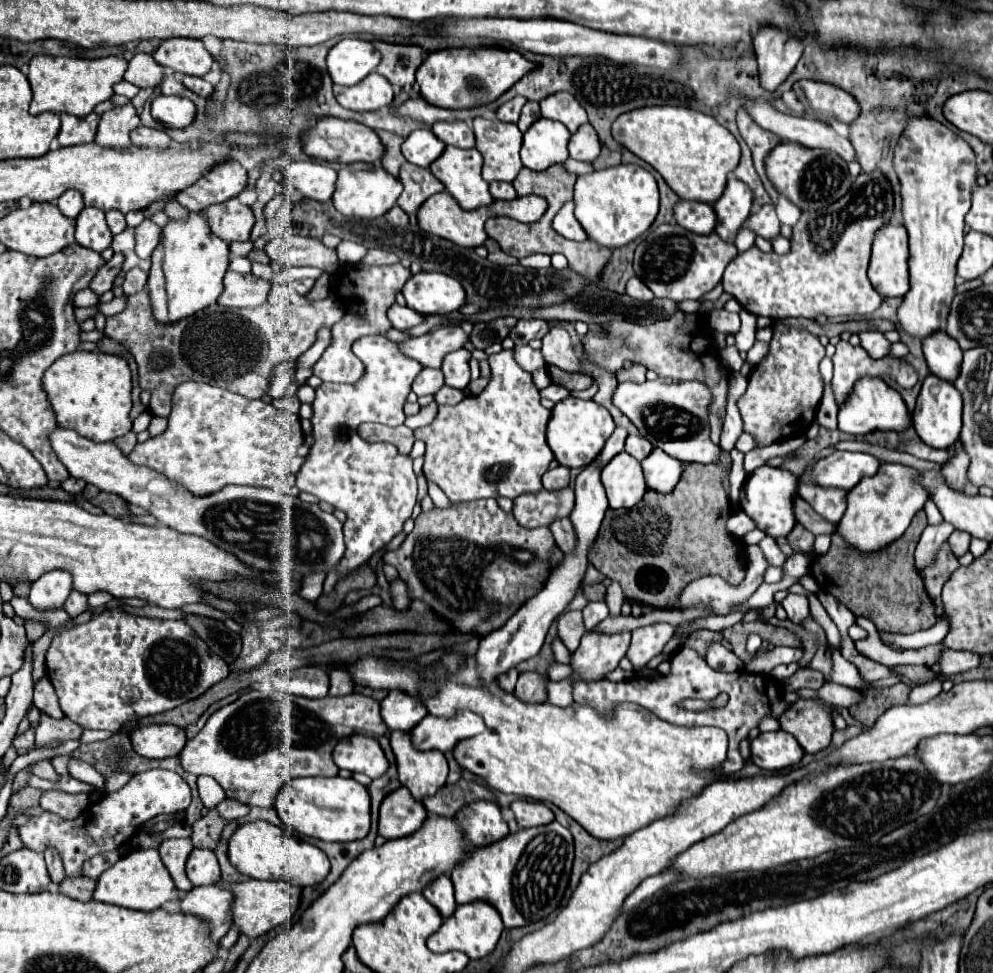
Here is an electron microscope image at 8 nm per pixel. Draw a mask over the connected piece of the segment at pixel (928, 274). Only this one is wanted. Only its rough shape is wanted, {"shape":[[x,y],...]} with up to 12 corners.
{"shape":[[947,126],[897,144],[911,290],[899,328],[925,340],[955,298],[977,168]]}

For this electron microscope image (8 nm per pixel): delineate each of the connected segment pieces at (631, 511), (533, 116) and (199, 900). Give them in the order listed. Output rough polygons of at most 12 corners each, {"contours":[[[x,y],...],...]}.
{"contours":[[[723,466],[609,508],[589,562],[673,606],[707,572],[739,586]],[[527,102],[517,122],[525,132],[541,118],[539,102]],[[217,886],[191,888],[181,912],[207,922],[219,942],[229,922],[229,892]]]}

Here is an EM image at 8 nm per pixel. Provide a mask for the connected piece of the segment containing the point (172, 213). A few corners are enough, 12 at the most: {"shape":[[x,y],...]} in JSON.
{"shape":[[175,200],[167,202],[165,214],[169,218],[187,218],[187,212]]}

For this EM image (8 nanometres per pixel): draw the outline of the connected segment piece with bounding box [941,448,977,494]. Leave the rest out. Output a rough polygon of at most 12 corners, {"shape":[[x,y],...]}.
{"shape":[[961,448],[943,464],[947,482],[965,494],[977,494],[967,478],[969,454]]}

